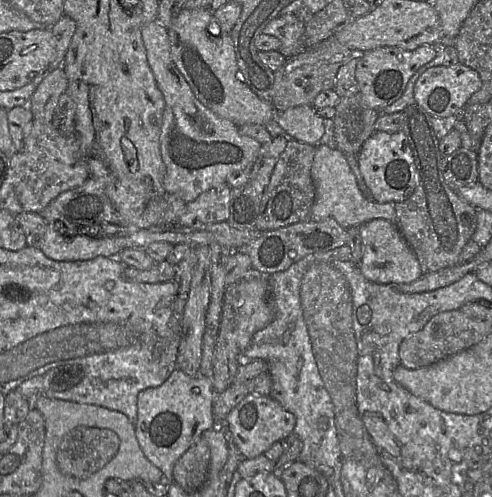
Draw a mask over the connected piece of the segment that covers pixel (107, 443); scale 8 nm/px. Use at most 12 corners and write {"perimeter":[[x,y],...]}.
{"perimeter":[[78,426],[62,438],[60,472],[86,479],[117,453],[111,429]]}

